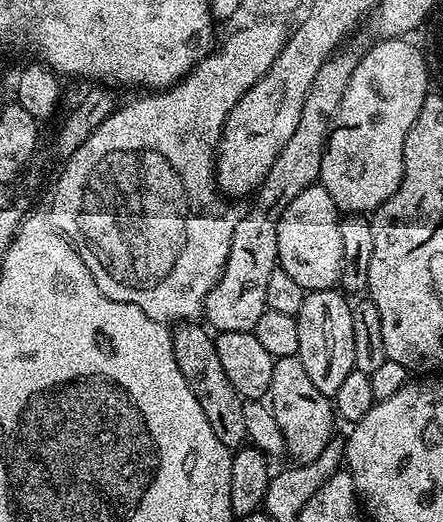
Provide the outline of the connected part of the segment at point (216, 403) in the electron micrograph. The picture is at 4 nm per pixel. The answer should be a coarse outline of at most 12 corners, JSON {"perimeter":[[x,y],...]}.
{"perimeter":[[193,321],[172,332],[178,368],[217,441],[248,442],[244,400],[212,334]]}

